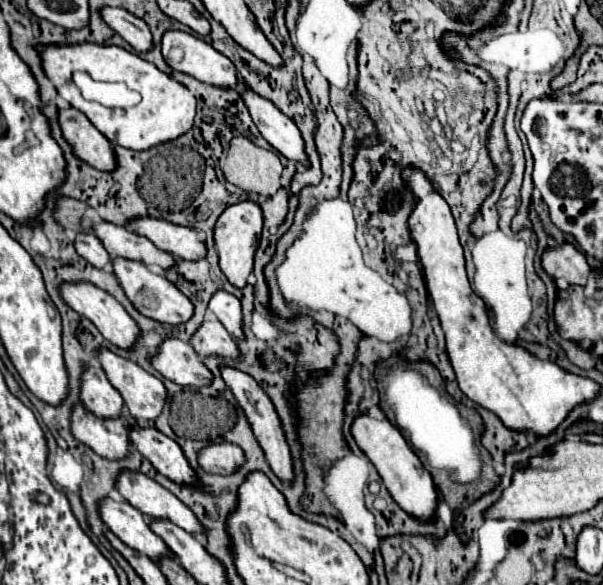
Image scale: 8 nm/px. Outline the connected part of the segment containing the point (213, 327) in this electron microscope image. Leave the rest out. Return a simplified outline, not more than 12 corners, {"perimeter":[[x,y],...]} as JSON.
{"perimeter":[[216,320],[190,336],[198,356],[238,358],[234,338]]}

